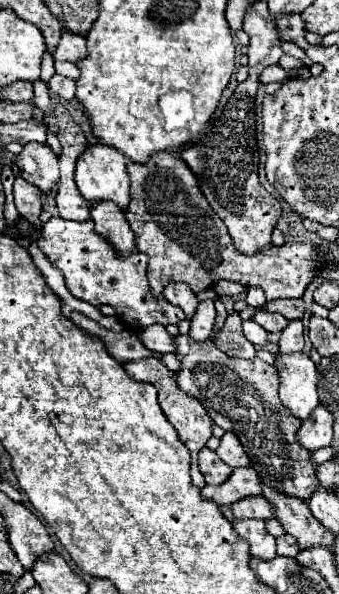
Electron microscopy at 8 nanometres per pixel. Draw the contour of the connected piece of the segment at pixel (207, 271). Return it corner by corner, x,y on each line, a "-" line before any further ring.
157,152
145,164
129,162
127,172
131,178
131,204
125,216
137,236
137,250
149,256
147,278
153,296
163,294
169,282
185,282
199,294
217,280
233,280
243,286
263,288
267,300
301,298
315,274
315,266
321,266
311,244
283,244
253,258
241,256
233,248
223,220
205,200
193,170
171,152

